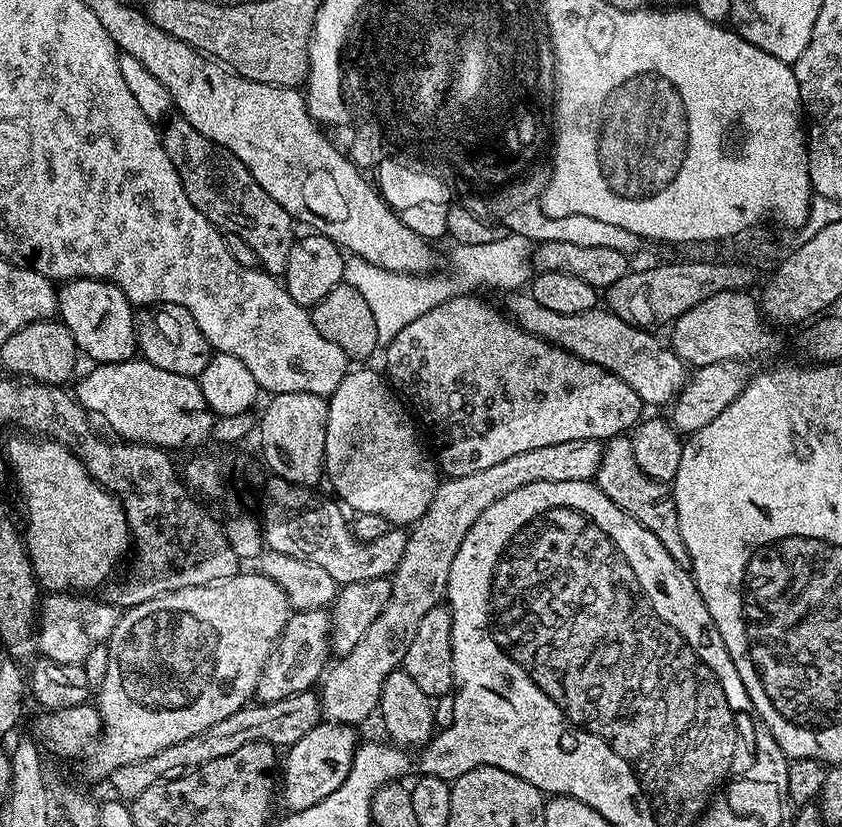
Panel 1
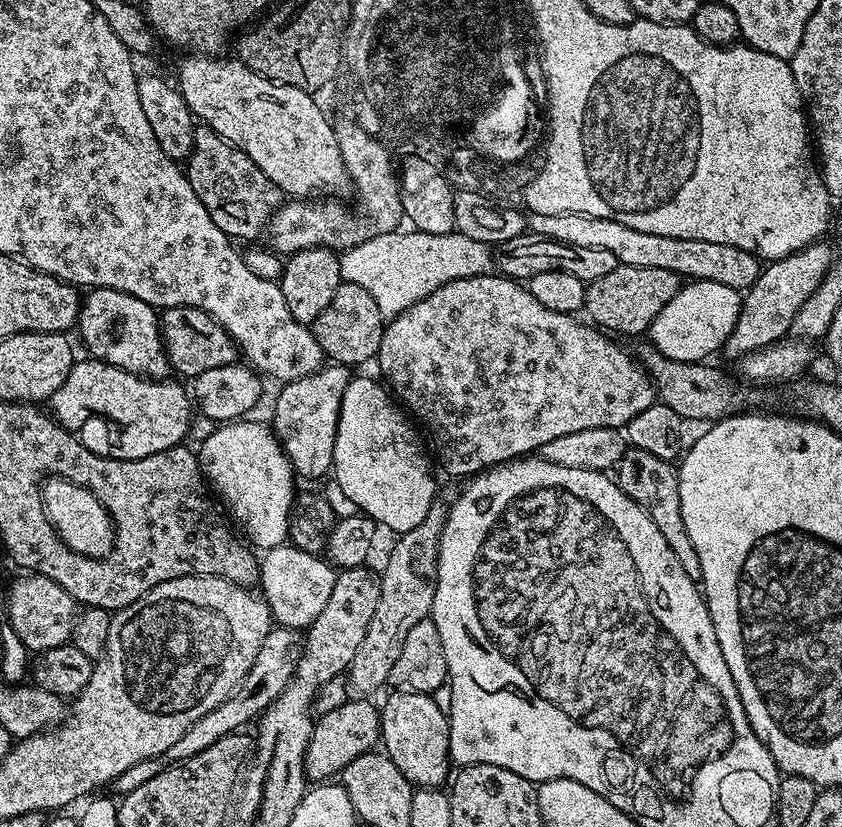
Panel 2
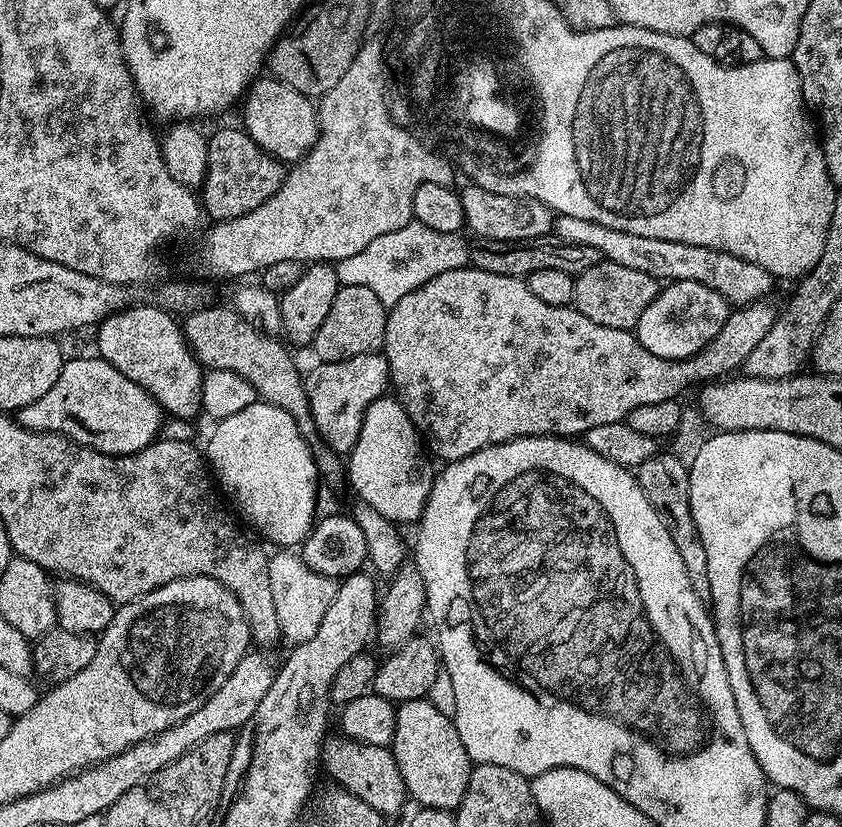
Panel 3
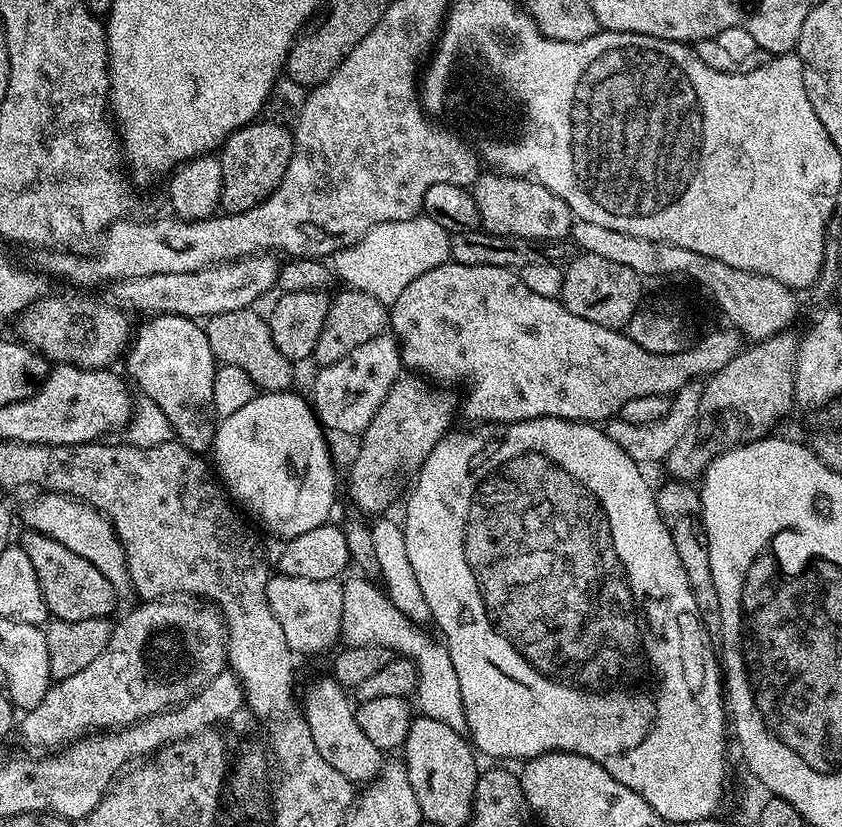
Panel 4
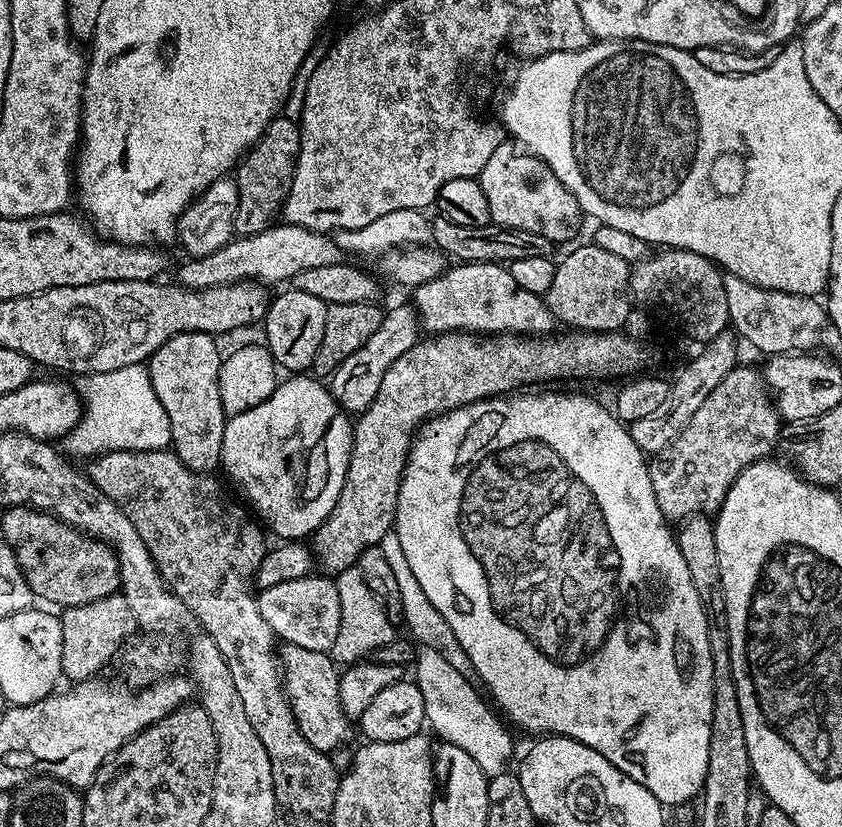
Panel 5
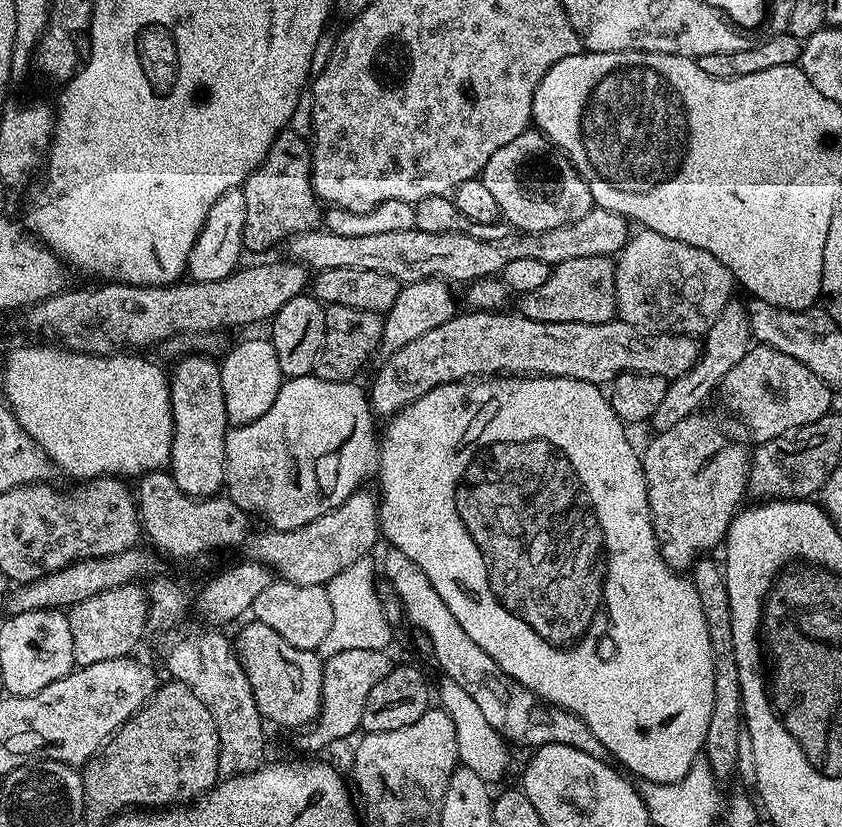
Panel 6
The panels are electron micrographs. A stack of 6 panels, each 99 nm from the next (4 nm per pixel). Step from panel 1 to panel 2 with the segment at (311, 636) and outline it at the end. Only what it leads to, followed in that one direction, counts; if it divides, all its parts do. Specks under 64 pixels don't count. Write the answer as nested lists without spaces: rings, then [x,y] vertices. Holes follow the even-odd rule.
[[[273,627],[272,631],[266,634],[266,642],[262,642],[262,650],[258,650],[258,658],[254,658],[254,666],[246,674],[239,688],[226,698],[226,702],[214,706],[210,714],[202,714],[202,718],[198,718],[198,722],[194,722],[194,726],[190,726],[190,730],[186,730],[186,734],[182,734],[182,738],[178,738],[178,742],[174,742],[174,746],[164,752],[163,759],[169,765],[183,764],[185,760],[194,758],[194,754],[202,754],[206,746],[214,746],[218,738],[247,729],[247,724],[251,725],[274,703],[278,694],[286,690],[298,666],[300,651],[303,648],[304,641],[297,629]]]

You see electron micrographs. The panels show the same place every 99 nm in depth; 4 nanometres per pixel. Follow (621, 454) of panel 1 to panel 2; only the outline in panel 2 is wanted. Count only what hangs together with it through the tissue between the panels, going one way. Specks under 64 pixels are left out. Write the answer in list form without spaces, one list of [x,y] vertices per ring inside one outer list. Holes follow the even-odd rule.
[[[629,447],[614,468],[614,479],[631,500],[638,502],[646,514],[658,526],[662,538],[666,538],[666,546],[674,550],[674,558],[690,578],[697,582],[702,578],[702,562],[698,562],[698,550],[694,550],[694,542],[690,542],[690,534],[686,534],[686,522],[682,522],[682,498],[680,497],[680,474],[677,465],[670,460],[654,458],[654,454],[646,454],[646,450]]]

